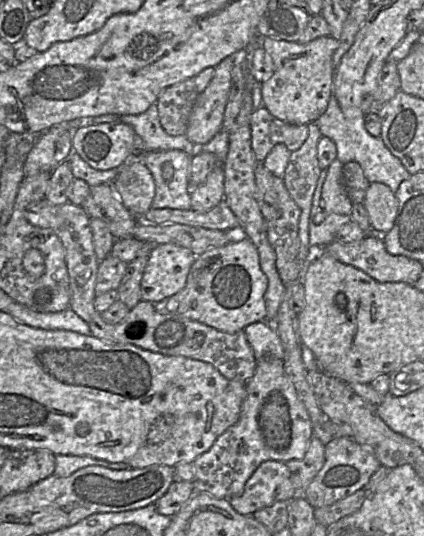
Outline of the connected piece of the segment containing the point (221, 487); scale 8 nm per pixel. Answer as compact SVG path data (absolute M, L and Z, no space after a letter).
M263 358L257 361L255 373L246 383L246 397L241 405L239 420L221 434L207 452L192 463L194 477L191 482L195 492L227 500L240 496L247 480L259 465L271 460L286 463L303 459L312 438L312 424L308 412L284 370L283 360Z

